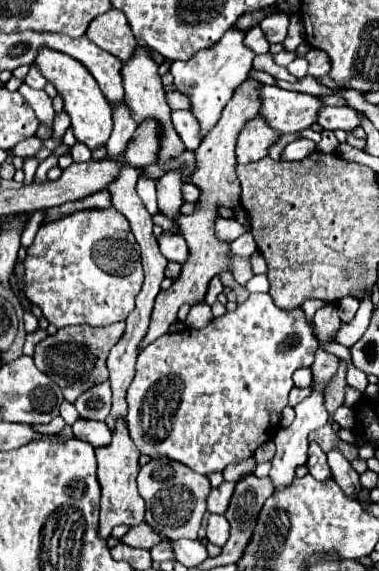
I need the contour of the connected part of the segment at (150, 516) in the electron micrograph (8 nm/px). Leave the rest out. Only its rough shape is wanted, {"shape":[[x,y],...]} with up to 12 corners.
{"shape":[[169,458],[139,470],[145,522],[171,540],[197,538],[211,490]]}

